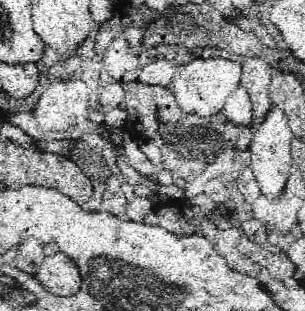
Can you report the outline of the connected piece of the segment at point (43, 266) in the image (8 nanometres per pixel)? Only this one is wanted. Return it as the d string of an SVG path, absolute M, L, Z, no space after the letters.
M61 251L41 261L35 271L35 277L53 295L73 295L77 293L81 281L77 265Z

